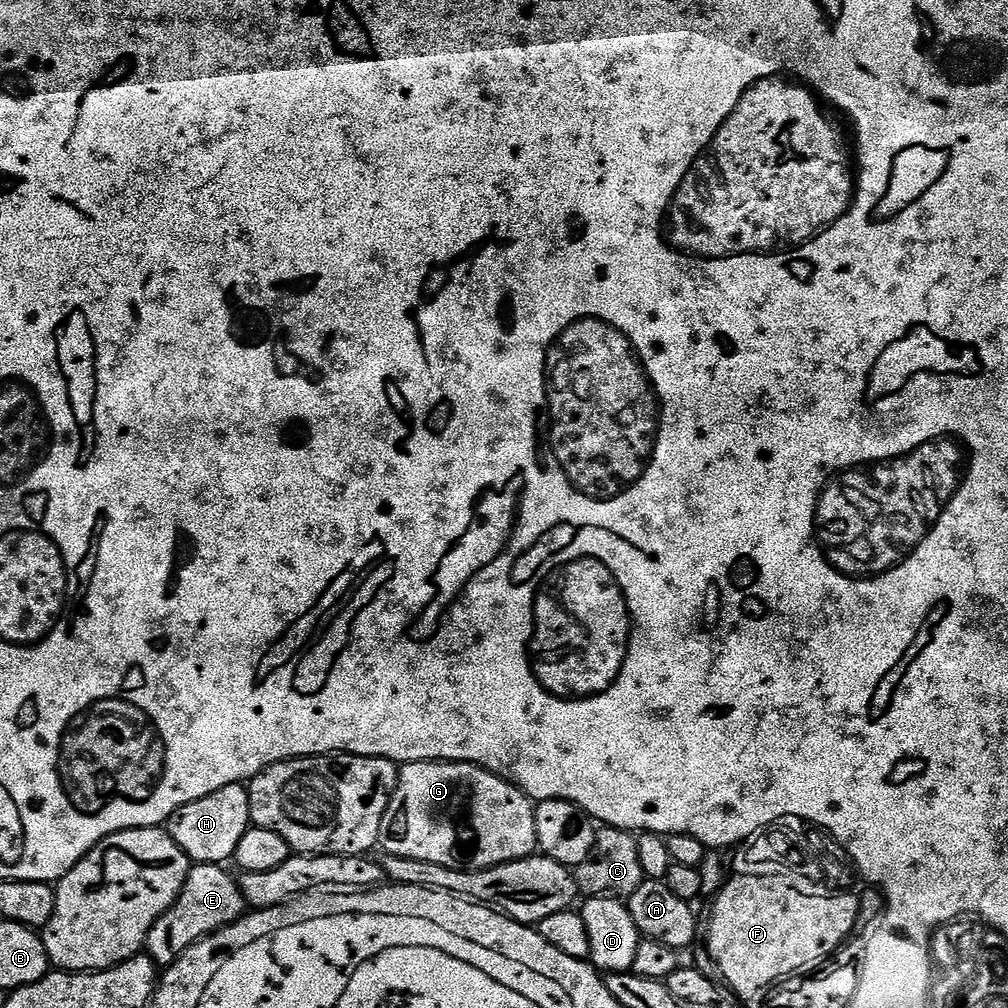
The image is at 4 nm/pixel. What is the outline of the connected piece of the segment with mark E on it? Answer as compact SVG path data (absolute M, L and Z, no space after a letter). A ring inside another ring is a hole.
M192 864L189 867L188 877L178 898L170 910L166 910L166 914L154 922L148 935L146 952L157 966L173 964L190 946L207 936L213 936L245 915L244 895L237 877L231 876L226 869L218 864Z

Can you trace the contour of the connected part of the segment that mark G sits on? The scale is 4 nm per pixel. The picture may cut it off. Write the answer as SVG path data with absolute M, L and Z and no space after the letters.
M419 760L413 764L405 764L399 769L396 789L390 798L390 806L386 806L386 814L382 814L382 826L380 827L381 849L390 856L402 858L414 858L418 862L434 862L434 866L442 866L459 872L481 872L487 868L493 868L499 864L505 864L511 860L525 860L527 856L537 851L536 846L536 810L533 801L525 796L521 788L515 788L508 780L488 772L478 764L458 764L442 760Z

